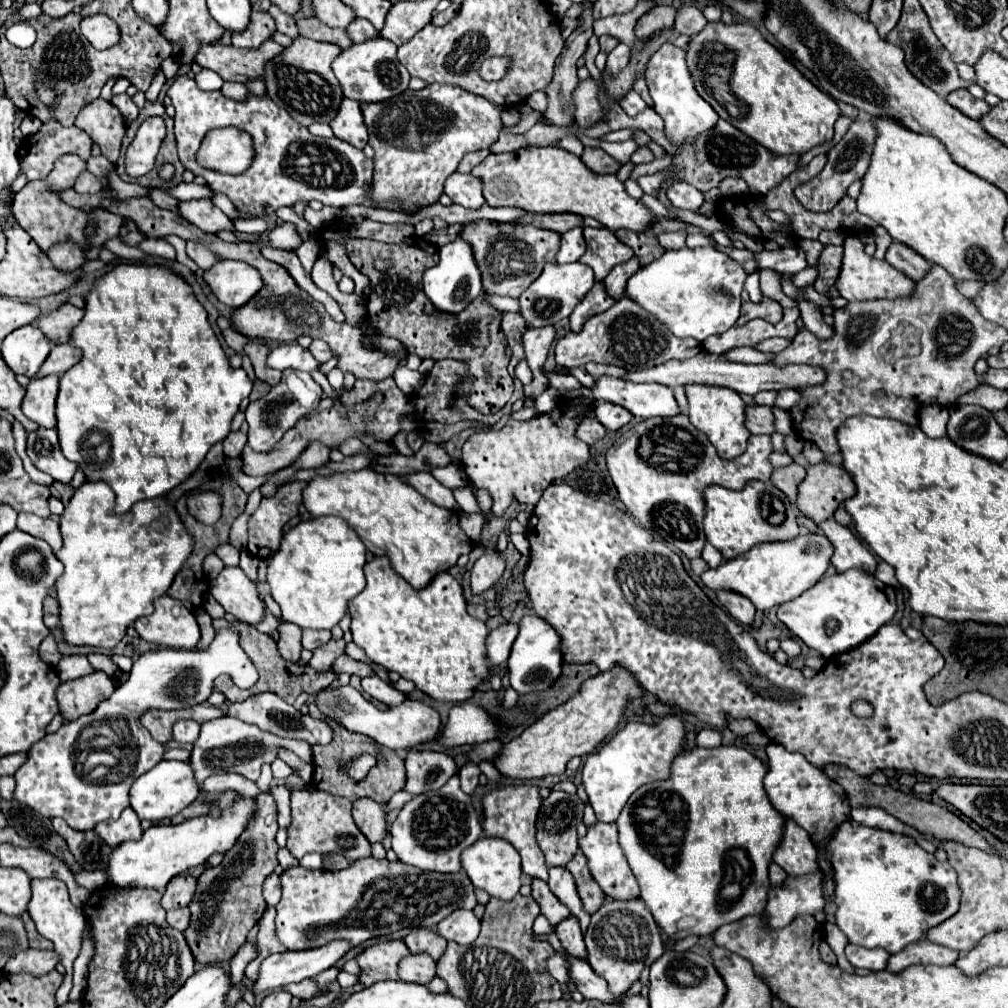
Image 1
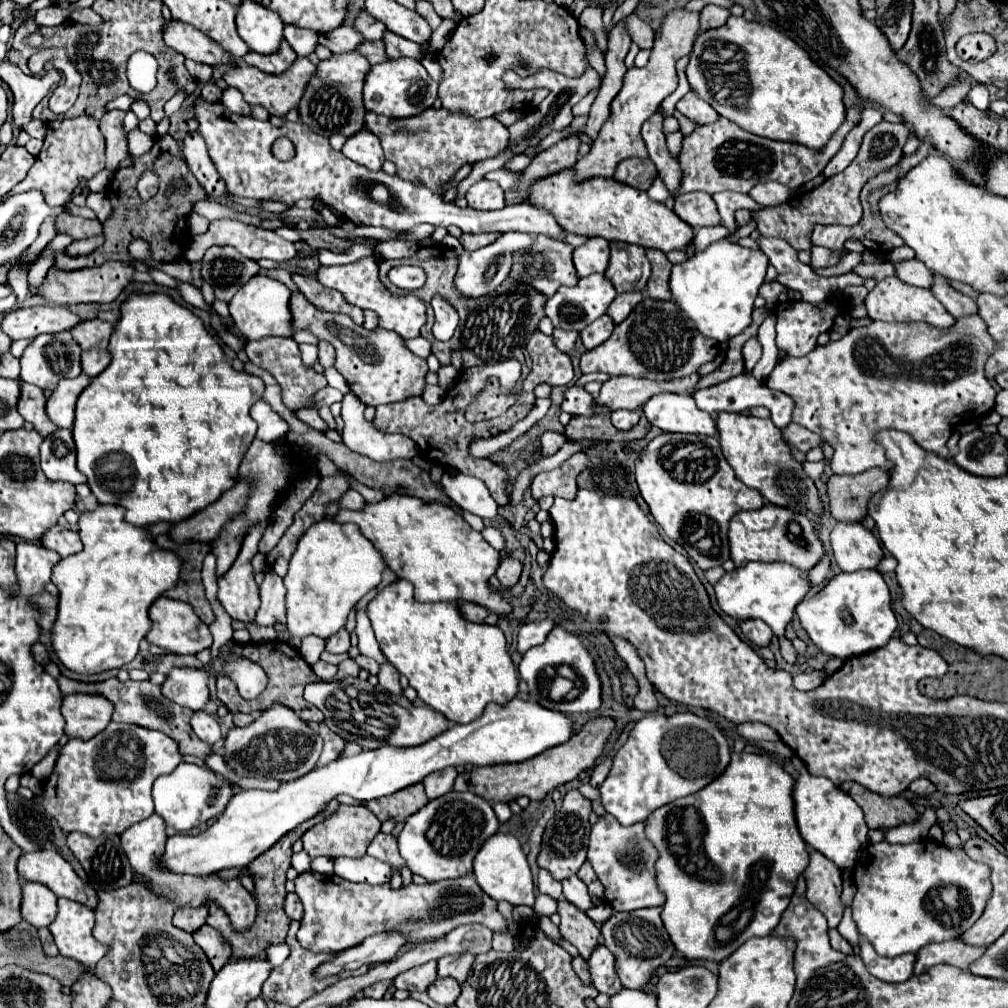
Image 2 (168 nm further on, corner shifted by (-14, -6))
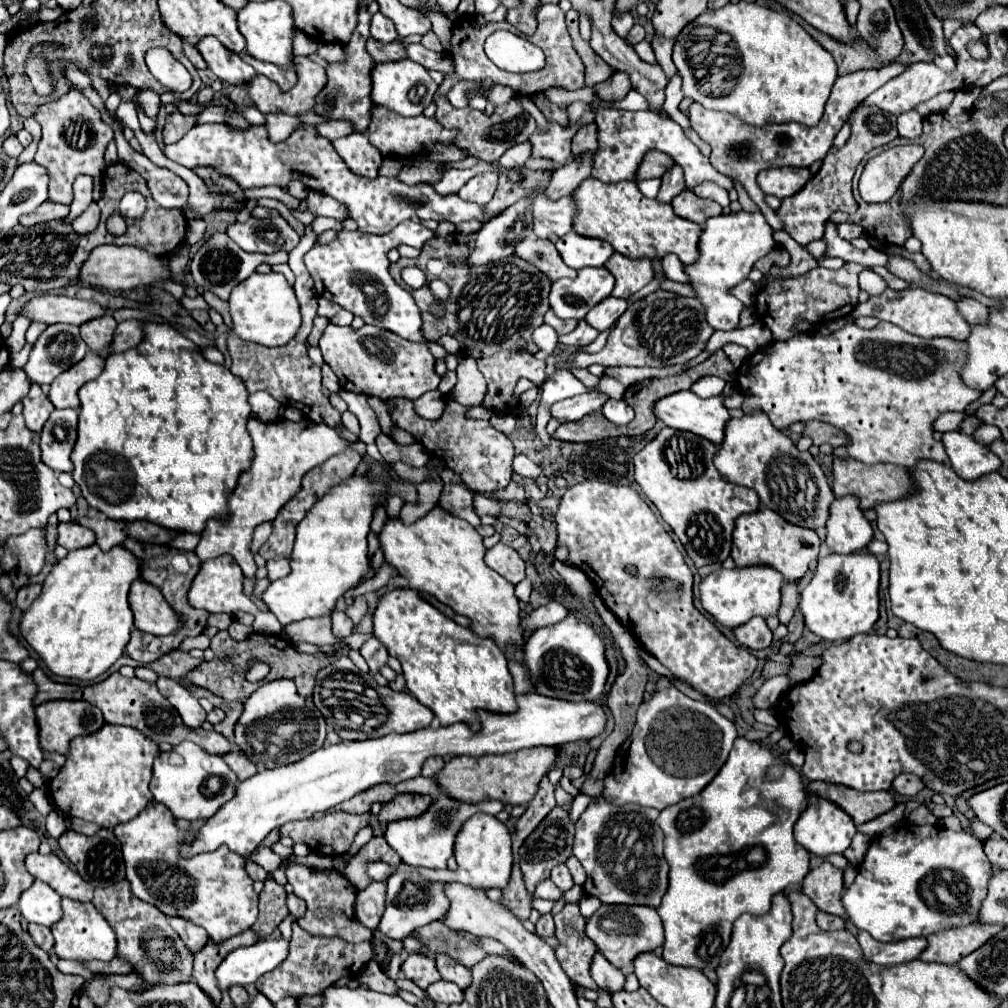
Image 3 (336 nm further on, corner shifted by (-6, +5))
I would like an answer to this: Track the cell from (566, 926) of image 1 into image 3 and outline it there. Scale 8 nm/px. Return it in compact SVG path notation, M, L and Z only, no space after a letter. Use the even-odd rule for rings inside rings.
M596 953L594 961L592 961L592 979L596 981L596 985L602 991L608 993L618 993L624 989L626 977L620 969L616 969L612 963L608 963L600 953Z

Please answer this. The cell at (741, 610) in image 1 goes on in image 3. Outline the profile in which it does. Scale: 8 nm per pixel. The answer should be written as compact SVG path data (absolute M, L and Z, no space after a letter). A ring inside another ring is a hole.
M754 617L748 623L740 625L734 629L734 637L738 639L740 645L758 651L758 649L766 649L772 645L772 631L768 629L766 621L762 617Z

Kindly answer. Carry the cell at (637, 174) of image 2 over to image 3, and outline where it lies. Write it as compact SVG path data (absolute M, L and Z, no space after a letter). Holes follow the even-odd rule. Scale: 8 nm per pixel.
M648 153L640 165L640 179L652 179L652 177L662 177L670 167L674 165L674 159L668 157L666 153Z

